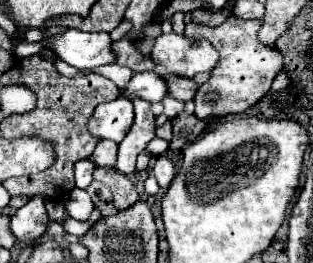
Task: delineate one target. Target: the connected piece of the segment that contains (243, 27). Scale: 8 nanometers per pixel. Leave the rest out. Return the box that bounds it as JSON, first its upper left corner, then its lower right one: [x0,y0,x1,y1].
[194,16,284,120]

